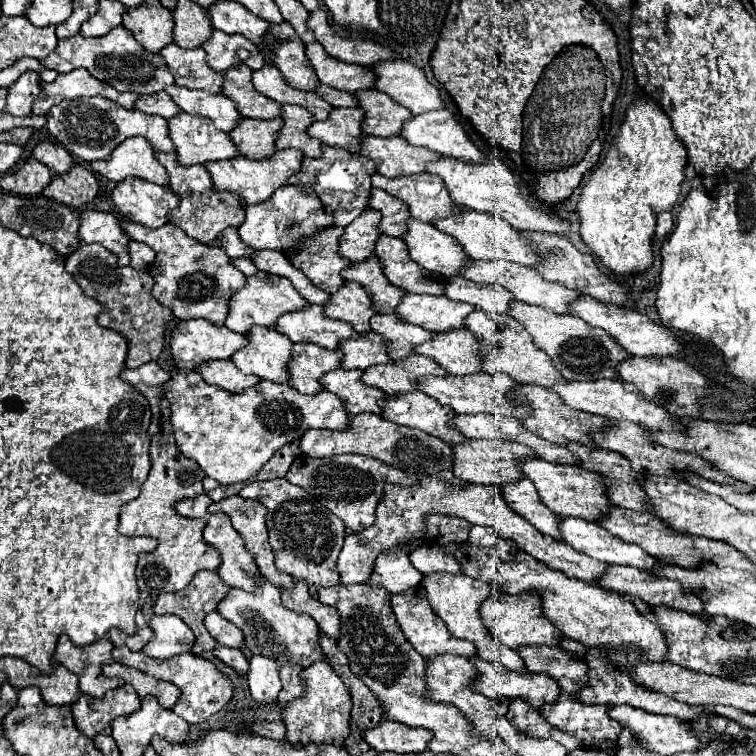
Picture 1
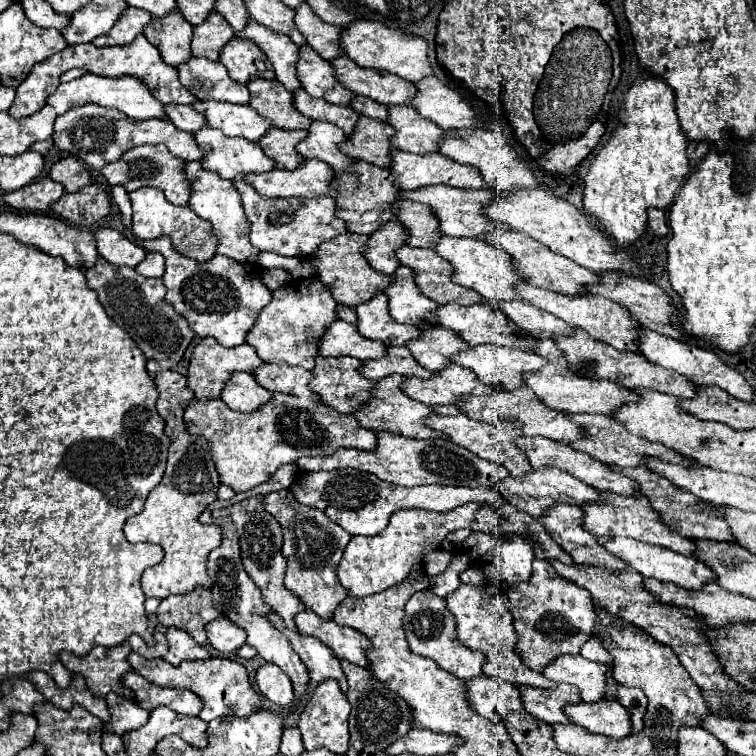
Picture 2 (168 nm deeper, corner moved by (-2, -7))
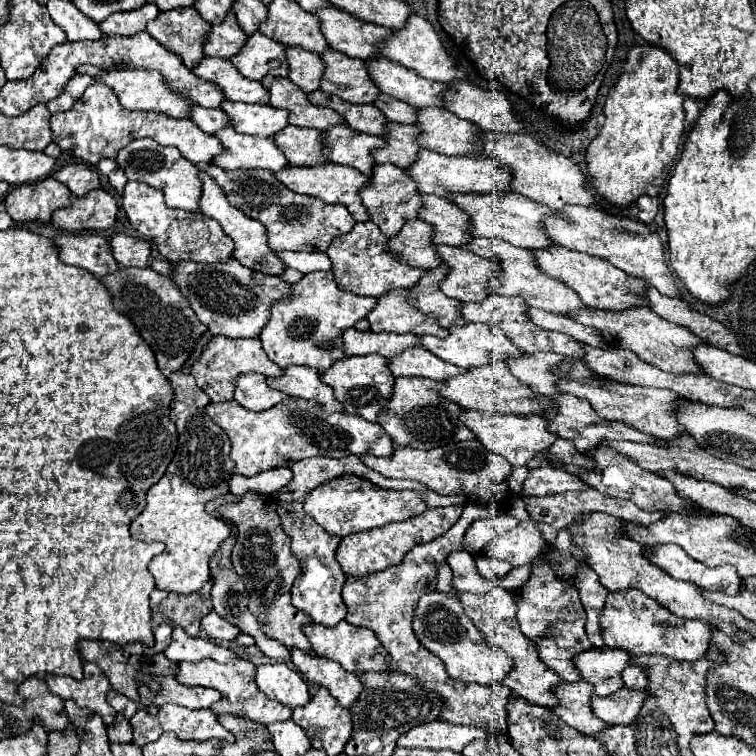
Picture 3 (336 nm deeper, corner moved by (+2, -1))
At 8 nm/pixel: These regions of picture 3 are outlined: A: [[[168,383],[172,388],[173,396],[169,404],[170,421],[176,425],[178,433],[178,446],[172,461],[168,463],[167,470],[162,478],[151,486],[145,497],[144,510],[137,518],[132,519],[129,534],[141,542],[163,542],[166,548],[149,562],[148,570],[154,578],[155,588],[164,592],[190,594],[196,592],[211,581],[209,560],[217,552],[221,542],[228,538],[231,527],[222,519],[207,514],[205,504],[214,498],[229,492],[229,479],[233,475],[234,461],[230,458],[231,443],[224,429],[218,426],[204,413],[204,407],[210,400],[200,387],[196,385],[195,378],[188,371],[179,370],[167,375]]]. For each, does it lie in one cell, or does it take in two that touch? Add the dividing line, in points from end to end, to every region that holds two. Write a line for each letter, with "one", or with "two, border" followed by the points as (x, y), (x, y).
A: one

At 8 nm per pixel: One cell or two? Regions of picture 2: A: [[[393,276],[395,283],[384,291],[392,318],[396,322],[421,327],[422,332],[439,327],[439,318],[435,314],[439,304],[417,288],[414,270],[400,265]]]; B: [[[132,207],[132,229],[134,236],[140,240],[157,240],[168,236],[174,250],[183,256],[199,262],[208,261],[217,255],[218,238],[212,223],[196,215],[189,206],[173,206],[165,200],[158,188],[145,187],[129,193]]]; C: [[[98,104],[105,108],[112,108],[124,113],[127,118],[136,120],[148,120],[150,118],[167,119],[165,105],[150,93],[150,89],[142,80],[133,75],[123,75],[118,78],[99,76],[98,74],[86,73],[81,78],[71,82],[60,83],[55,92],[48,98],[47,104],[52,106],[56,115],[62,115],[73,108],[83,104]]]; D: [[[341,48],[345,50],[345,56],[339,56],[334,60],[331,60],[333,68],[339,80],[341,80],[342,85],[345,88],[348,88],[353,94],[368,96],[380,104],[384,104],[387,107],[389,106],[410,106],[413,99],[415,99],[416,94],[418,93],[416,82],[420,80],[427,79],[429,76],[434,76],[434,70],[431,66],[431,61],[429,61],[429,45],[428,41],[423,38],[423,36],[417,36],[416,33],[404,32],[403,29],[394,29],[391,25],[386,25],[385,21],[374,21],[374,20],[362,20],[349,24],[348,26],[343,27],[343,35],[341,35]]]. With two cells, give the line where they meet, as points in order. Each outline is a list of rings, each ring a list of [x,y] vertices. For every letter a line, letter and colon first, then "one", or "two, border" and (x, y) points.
A: one
B: one
C: one
D: two, border (345, 55), (360, 65), (385, 69), (389, 73), (395, 73), (415, 83)

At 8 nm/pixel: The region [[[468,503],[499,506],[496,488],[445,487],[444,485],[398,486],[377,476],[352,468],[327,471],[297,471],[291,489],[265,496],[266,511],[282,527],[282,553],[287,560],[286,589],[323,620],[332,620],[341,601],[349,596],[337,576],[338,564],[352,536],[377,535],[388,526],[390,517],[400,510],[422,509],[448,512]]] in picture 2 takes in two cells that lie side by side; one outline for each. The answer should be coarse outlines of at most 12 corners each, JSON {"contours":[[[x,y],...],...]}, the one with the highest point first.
{"contours":[[[352,468],[297,471],[291,492],[352,536],[400,510],[499,506],[496,488],[398,486]],[[291,489],[265,496],[282,527],[286,589],[332,620],[352,535]]]}

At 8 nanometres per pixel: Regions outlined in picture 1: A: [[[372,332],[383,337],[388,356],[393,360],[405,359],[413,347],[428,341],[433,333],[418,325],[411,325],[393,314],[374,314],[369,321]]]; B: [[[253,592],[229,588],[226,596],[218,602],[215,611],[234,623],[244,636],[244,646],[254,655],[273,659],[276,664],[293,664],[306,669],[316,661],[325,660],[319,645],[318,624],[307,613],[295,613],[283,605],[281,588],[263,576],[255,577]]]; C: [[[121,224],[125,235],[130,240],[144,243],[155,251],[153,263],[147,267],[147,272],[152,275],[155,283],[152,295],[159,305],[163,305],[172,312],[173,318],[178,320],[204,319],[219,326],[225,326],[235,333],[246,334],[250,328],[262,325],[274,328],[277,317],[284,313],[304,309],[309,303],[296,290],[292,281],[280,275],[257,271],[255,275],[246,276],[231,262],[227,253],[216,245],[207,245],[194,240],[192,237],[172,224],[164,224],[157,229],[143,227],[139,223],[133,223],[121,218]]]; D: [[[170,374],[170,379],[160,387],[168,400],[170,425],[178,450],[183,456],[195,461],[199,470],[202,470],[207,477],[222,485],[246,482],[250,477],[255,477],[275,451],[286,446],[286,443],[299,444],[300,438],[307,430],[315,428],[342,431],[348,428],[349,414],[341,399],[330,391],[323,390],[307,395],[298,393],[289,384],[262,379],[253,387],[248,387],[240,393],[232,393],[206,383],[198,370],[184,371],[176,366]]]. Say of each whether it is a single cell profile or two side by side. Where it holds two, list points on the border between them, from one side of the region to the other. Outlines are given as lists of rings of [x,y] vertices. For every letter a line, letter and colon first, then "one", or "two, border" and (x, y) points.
A: one
B: one
C: two, border (246, 276), (244, 284), (229, 297), (224, 325)
D: one

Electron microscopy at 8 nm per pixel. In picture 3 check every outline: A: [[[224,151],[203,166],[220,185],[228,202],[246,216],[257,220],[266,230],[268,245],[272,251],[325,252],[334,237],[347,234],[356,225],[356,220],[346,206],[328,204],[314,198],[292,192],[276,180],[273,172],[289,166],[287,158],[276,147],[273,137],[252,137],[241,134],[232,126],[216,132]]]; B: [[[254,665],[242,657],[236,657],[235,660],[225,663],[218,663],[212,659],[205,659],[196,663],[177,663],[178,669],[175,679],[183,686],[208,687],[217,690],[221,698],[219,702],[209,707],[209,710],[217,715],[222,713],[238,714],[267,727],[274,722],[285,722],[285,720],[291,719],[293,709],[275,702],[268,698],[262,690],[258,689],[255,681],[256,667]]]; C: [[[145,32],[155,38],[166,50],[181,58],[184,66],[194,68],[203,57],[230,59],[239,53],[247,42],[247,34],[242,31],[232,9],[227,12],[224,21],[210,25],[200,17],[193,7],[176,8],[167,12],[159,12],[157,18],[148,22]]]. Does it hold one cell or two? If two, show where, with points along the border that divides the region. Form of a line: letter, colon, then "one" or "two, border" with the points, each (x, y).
A: two, border (210, 163), (226, 170), (266, 168), (272, 173)
B: one
C: two, border (211, 25), (202, 41), (202, 53), (205, 56)

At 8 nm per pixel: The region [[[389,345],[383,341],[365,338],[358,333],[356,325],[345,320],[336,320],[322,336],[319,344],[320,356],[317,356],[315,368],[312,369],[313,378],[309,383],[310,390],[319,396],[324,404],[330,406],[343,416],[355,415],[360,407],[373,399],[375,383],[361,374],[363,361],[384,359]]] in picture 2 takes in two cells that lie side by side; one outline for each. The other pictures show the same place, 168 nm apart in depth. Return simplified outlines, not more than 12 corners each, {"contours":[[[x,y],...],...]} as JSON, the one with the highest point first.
{"contours":[[[336,320],[322,336],[324,357],[384,359],[389,345]],[[317,356],[310,390],[343,416],[373,399],[363,361]]]}

